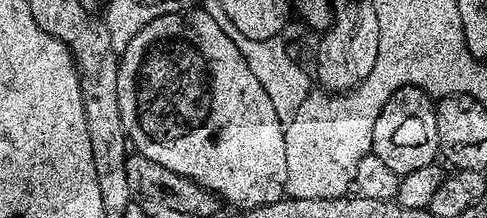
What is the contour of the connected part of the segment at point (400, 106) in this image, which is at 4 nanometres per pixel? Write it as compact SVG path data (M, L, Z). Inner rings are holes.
M400 88L382 106L382 114L378 114L378 122L374 122L374 138L371 155L382 158L394 174L405 176L410 170L422 170L422 166L437 163L440 156L438 142L438 122L436 121L436 105L433 97L428 96L420 88Z

